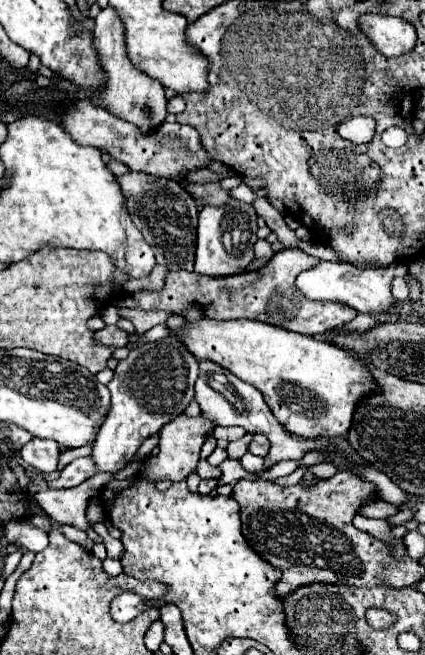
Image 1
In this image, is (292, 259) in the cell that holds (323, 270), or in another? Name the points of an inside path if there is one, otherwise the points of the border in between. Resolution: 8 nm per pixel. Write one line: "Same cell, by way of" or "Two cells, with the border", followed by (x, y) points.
Two cells, with the border (318, 259), (312, 268), (301, 272), (296, 277), (295, 284), (297, 290), (311, 300), (346, 304), (354, 308), (358, 313)

